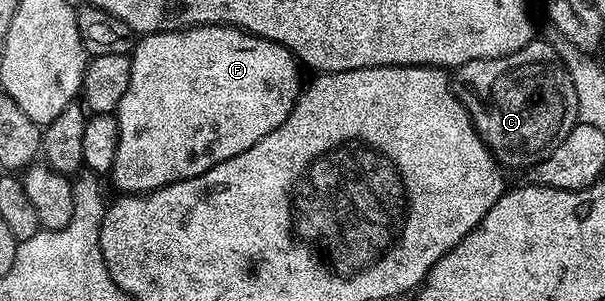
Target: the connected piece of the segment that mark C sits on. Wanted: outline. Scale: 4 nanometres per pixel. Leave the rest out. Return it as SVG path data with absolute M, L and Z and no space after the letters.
M545 40L528 42L519 52L502 58L471 60L456 67L451 81L478 136L502 167L525 172L538 166L578 125L571 76Z

